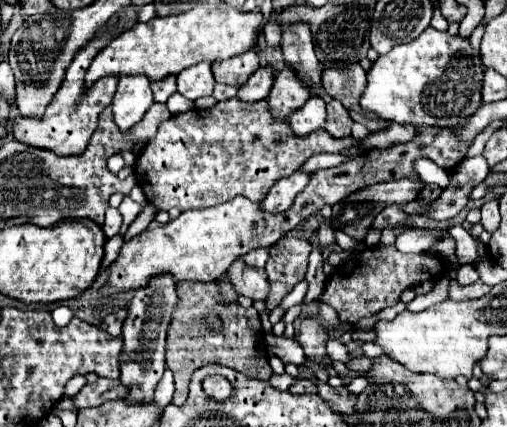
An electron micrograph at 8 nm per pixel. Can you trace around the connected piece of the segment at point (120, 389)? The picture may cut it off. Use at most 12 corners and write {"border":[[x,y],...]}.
{"border":[[99,377],[73,399],[77,409],[107,399],[125,399],[129,389],[117,379]]}

